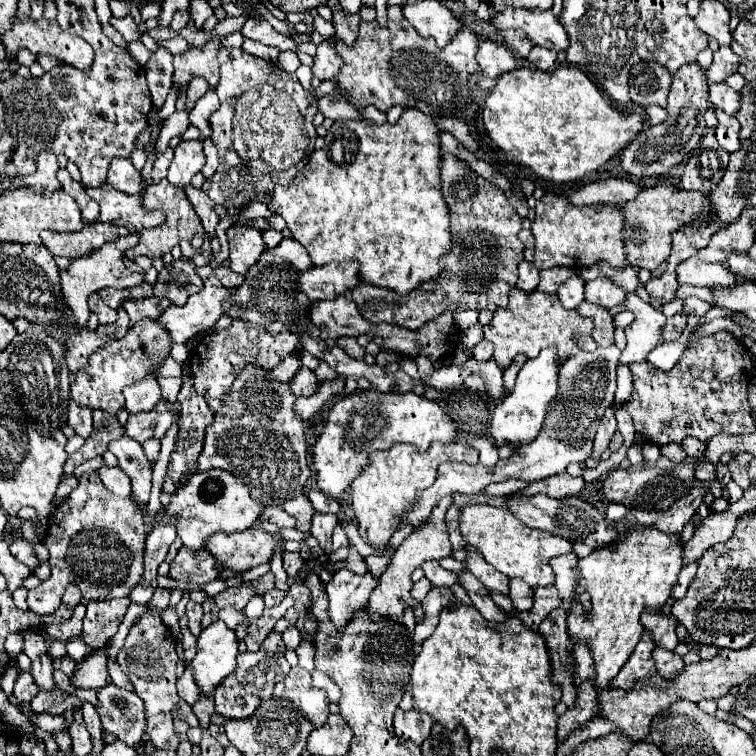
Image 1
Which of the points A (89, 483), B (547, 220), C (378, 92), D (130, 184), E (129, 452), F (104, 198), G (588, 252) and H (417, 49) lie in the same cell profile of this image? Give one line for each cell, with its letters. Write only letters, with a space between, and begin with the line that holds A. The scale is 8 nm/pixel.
A
B G
C H
D
E
F

